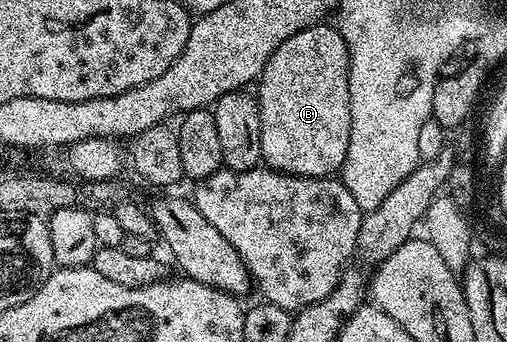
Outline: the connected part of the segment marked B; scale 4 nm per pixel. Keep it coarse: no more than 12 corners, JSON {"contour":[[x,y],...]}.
{"contour":[[334,25],[289,36],[261,75],[272,170],[343,169],[351,54]]}

